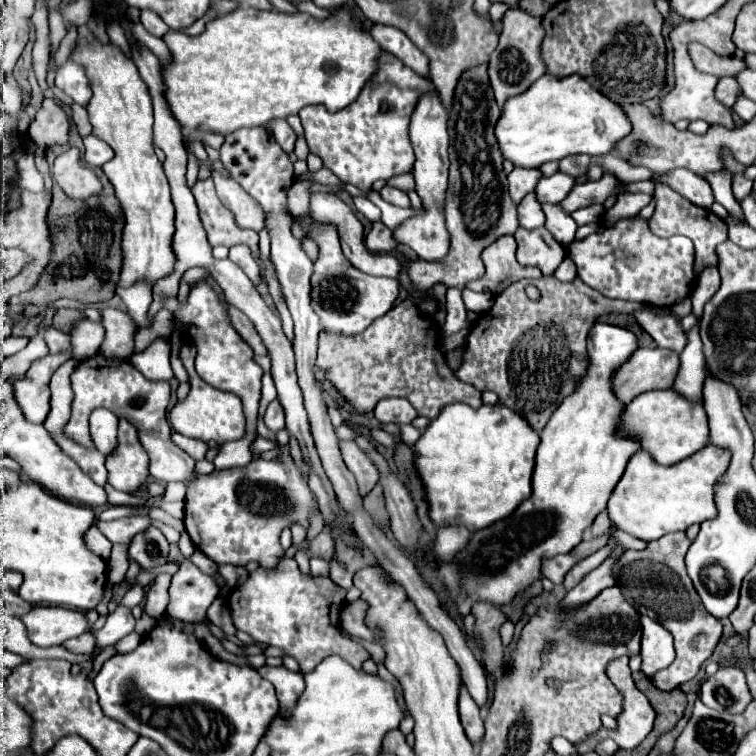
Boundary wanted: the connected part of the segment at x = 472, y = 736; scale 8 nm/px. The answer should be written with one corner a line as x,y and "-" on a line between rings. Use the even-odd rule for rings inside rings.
461,688
461,696
459,696
459,716
461,716
461,724
465,728
467,738
479,746
483,742
485,736
485,728
483,728
483,718
481,718
481,710
477,708
477,704
471,700
467,688

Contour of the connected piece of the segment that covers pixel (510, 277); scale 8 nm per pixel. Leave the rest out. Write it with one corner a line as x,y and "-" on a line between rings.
503,236
495,240
491,246
483,250
483,264
485,274
483,278
465,284
469,290
489,290
491,294
501,294
509,284
521,280
521,278
541,278
539,268
533,266
521,266
515,260
515,238

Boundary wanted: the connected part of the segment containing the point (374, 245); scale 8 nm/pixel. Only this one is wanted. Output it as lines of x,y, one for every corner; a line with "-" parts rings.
375,222
367,234
367,246
371,252
393,252
397,242
393,238
393,232
383,222

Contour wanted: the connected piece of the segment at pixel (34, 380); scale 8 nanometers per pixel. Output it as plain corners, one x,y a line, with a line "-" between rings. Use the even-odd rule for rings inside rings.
47,354
39,360
33,360
23,380
15,382
15,398
23,408
23,414
33,424
43,424
49,414
49,380
53,372
67,360
65,354

